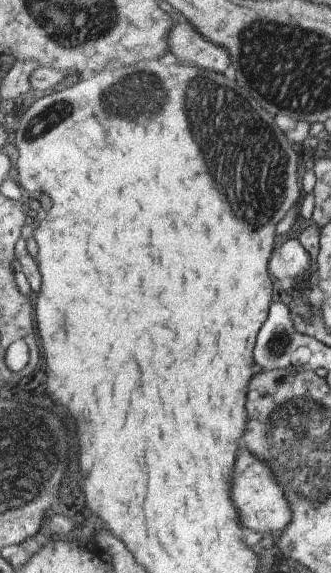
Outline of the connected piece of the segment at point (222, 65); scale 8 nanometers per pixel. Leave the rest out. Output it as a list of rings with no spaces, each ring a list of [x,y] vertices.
[[[190,21],[176,23],[168,39],[168,51],[188,66],[201,67],[216,73],[226,73],[231,65],[226,47],[220,47],[200,35]]]

